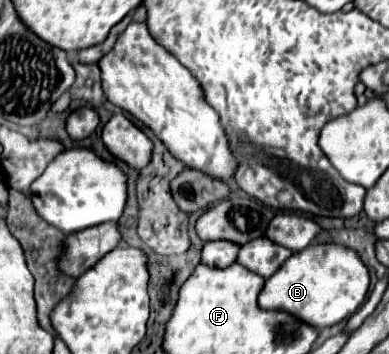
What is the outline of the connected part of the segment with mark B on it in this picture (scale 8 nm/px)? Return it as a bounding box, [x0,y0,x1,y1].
[258,243,368,329]

